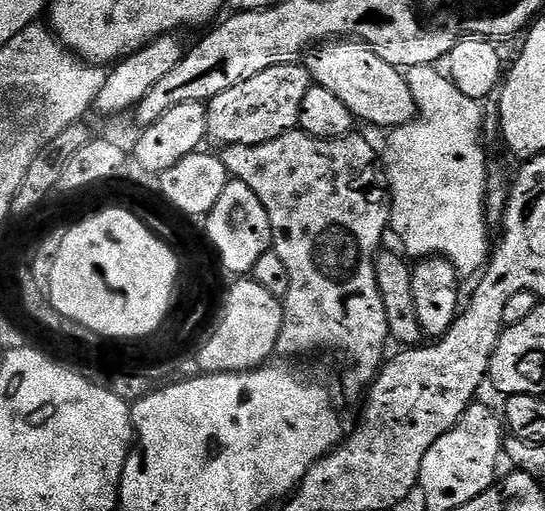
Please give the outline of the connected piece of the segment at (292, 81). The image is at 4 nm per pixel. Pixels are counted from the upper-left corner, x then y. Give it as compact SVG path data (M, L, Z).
M286 60L279 63L277 66L272 66L271 68L267 68L263 72L259 72L255 76L245 78L239 84L235 84L231 88L227 88L227 92L219 92L219 96L210 98L207 103L207 132L209 133L209 138L212 139L212 141L217 141L219 144L218 147L221 148L227 146L258 146L259 144L270 142L271 140L275 140L279 136L288 134L291 130L298 129L297 121L299 120L299 112L301 111L301 108L303 106L303 96L305 96L309 91L311 79L309 77L308 65L301 64L301 66L296 66L297 64L298 63L296 61Z

